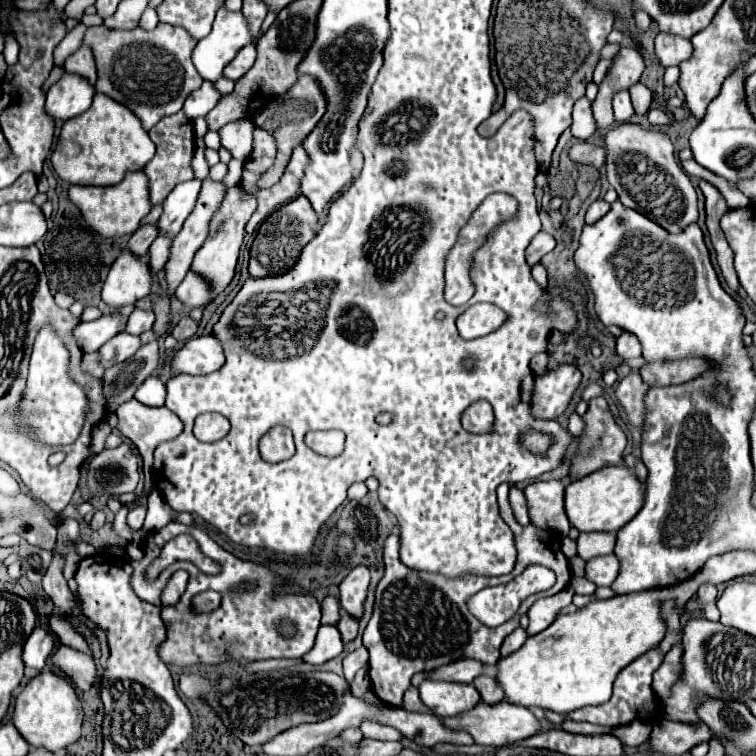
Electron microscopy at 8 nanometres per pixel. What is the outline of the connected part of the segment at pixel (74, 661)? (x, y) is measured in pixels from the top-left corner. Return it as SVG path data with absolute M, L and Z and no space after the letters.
M59 644L59 648L51 656L51 660L83 692L85 690L91 690L91 686L97 684L97 680L99 680L97 678L97 670L95 670L95 662L85 652L79 652L75 648L69 648L65 644Z

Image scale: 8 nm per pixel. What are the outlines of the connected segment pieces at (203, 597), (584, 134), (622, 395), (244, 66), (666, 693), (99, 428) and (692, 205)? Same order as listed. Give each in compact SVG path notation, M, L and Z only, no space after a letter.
M203 592L203 594L197 594L193 598L193 608L199 610L199 612L211 612L219 608L221 605L221 594L219 592Z
M579 98L573 106L573 124L571 134L579 140L589 140L597 132L597 124L593 120L591 102L587 98Z
M629 374L625 376L619 384L617 384L617 398L621 402L621 406L625 408L625 412L629 414L629 420L633 426L643 428L643 412L645 412L645 404L643 404L643 396L647 392L647 384L641 380L639 374Z
M251 42L245 48L241 48L241 52L237 52L237 56L225 66L223 76L229 78L229 80L233 80L233 82L239 80L253 66L255 58L257 58L257 52L255 52L255 44Z
M675 644L667 652L663 664L653 674L653 690L657 692L657 696L661 700L671 696L671 686L679 680L679 676L683 672L683 668L681 668L681 656L683 656L683 648L681 648L681 644Z
M103 420L103 424L93 426L93 432L91 432L91 436L93 436L93 442L91 442L91 454L103 450L105 438L107 438L109 434L111 434L111 426L109 426L105 420Z
M617 124L605 134L605 150L607 150L607 180L617 190L619 202L627 208L635 208L637 212L649 216L659 226L663 226L669 232L681 232L687 224L697 222L697 194L689 180L689 176L683 172L675 158L673 144L665 132L657 130L645 130L639 124Z

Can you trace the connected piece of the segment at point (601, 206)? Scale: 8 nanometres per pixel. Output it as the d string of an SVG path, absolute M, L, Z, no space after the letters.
M595 200L591 206L589 206L589 210L587 210L587 216L585 216L585 222L587 224L595 224L599 218L603 218L607 212L609 212L609 204L605 202L605 200Z

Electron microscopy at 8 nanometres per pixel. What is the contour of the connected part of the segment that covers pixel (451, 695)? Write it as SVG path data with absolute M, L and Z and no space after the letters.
M423 680L419 684L419 696L423 704L439 718L455 716L475 708L481 700L473 684L441 682L441 680Z

